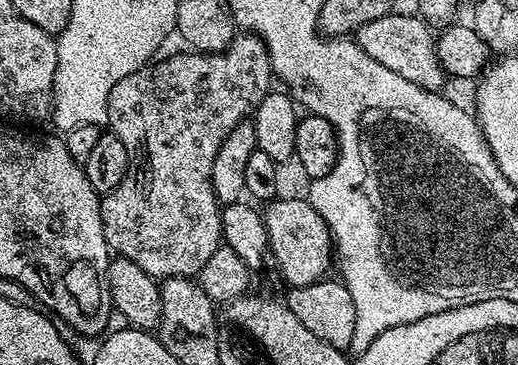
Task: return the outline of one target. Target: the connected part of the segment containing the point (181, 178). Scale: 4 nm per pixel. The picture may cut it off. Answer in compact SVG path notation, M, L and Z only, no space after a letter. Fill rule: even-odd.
M252 33L234 34L228 47L224 47L221 51L206 53L185 49L182 55L169 55L166 59L160 59L158 58L156 61L139 68L135 73L131 73L131 77L123 77L123 81L119 81L119 85L115 85L115 89L111 89L111 97L107 101L108 126L111 128L112 134L117 135L119 141L123 141L123 146L127 149L129 168L119 186L103 196L101 220L103 221L105 240L109 242L110 252L116 253L120 258L127 261L135 261L135 265L139 265L139 269L143 269L143 273L153 276L158 281L164 281L178 277L197 277L204 265L207 264L207 259L215 253L219 246L219 220L223 207L222 204L218 203L213 192L211 165L215 165L215 153L219 153L219 145L223 145L223 137L227 137L227 133L231 133L231 129L235 129L235 125L242 123L246 117L252 116L259 105L259 101L263 101L263 97L269 94L271 90L269 82L274 82L275 76L273 66L269 63L269 54L265 48L265 43L259 36Z

